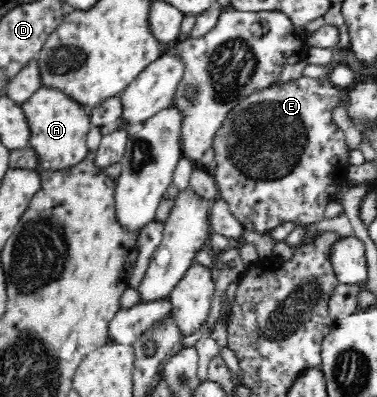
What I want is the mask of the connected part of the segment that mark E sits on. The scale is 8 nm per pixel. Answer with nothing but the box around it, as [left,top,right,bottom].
[211,74,349,234]

